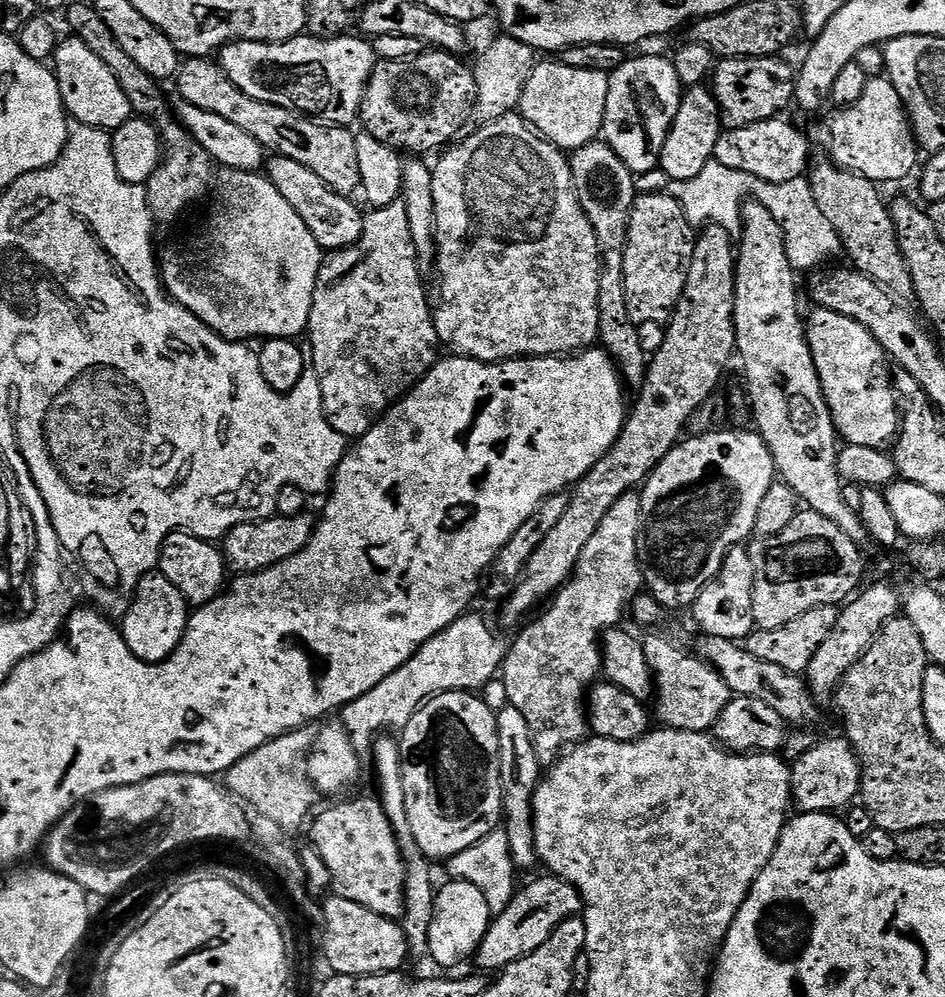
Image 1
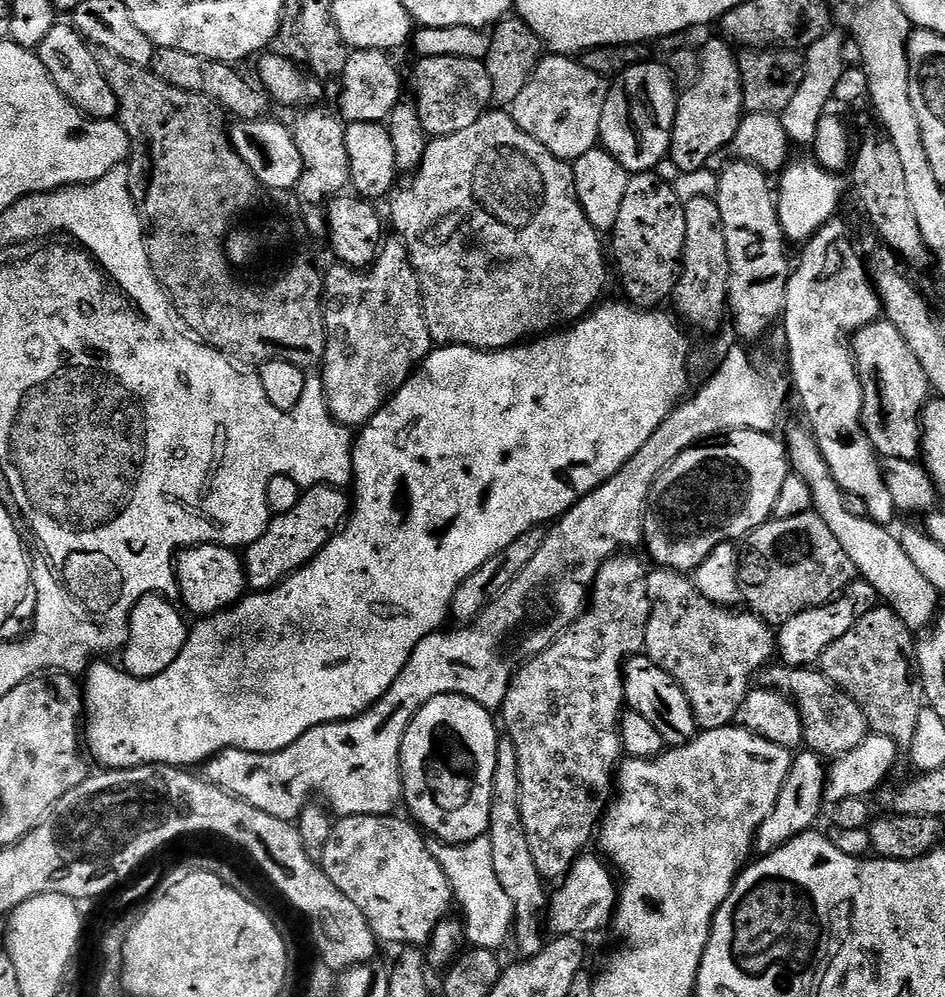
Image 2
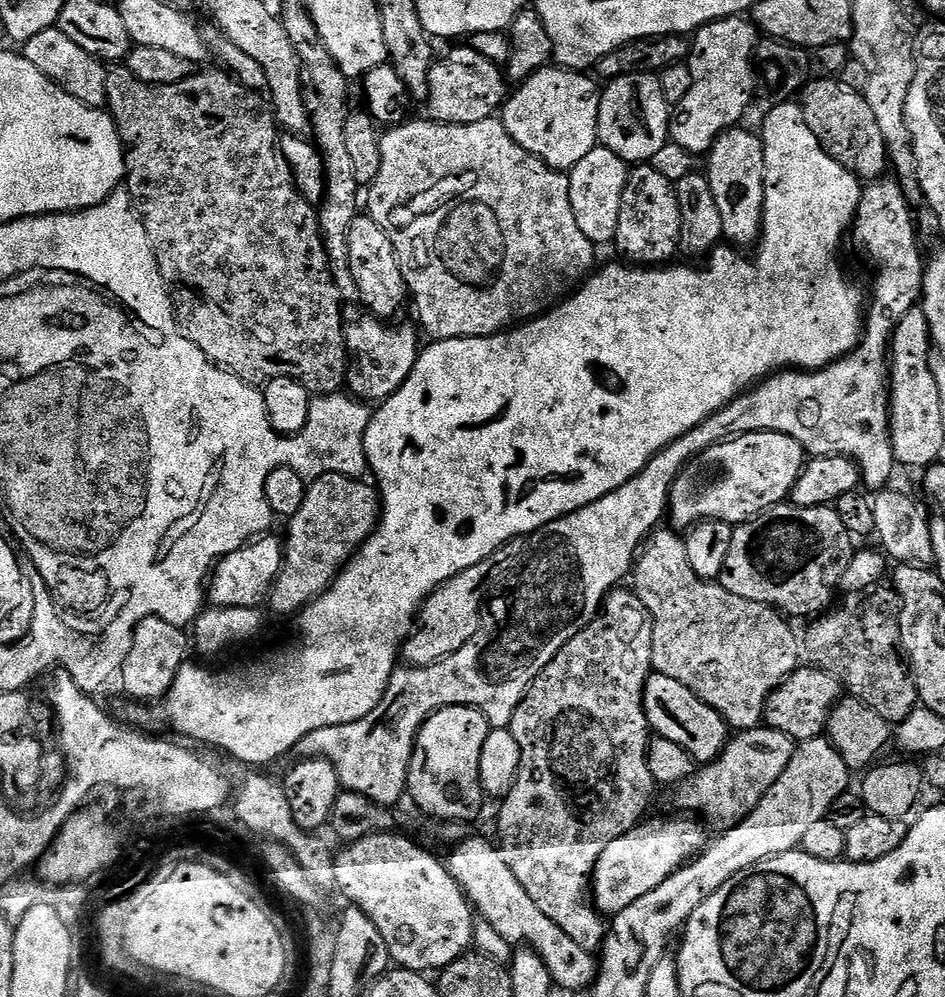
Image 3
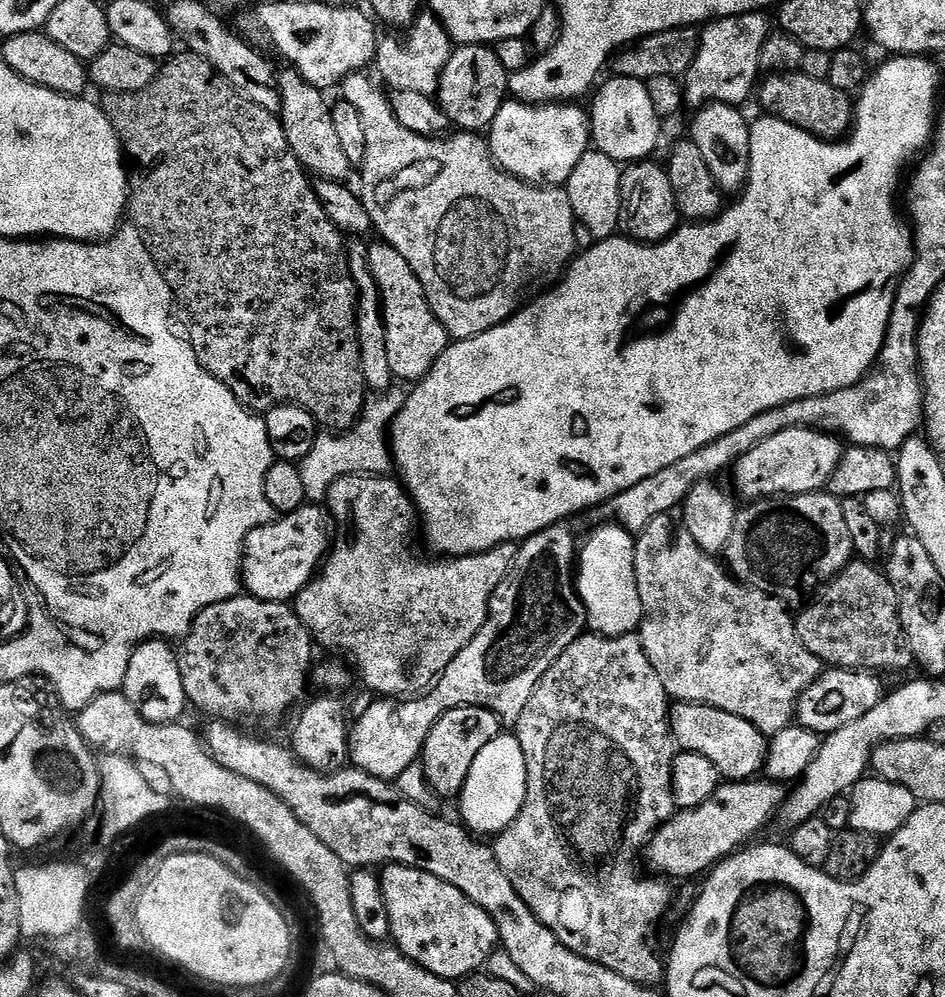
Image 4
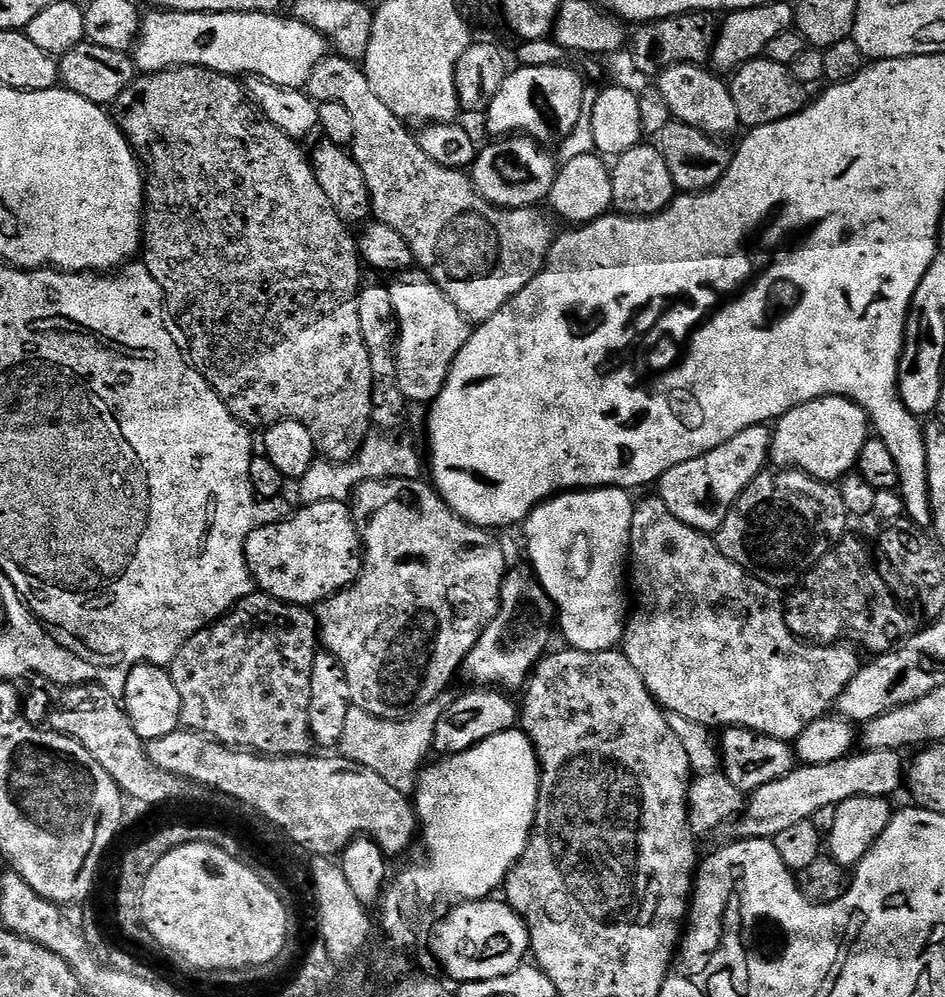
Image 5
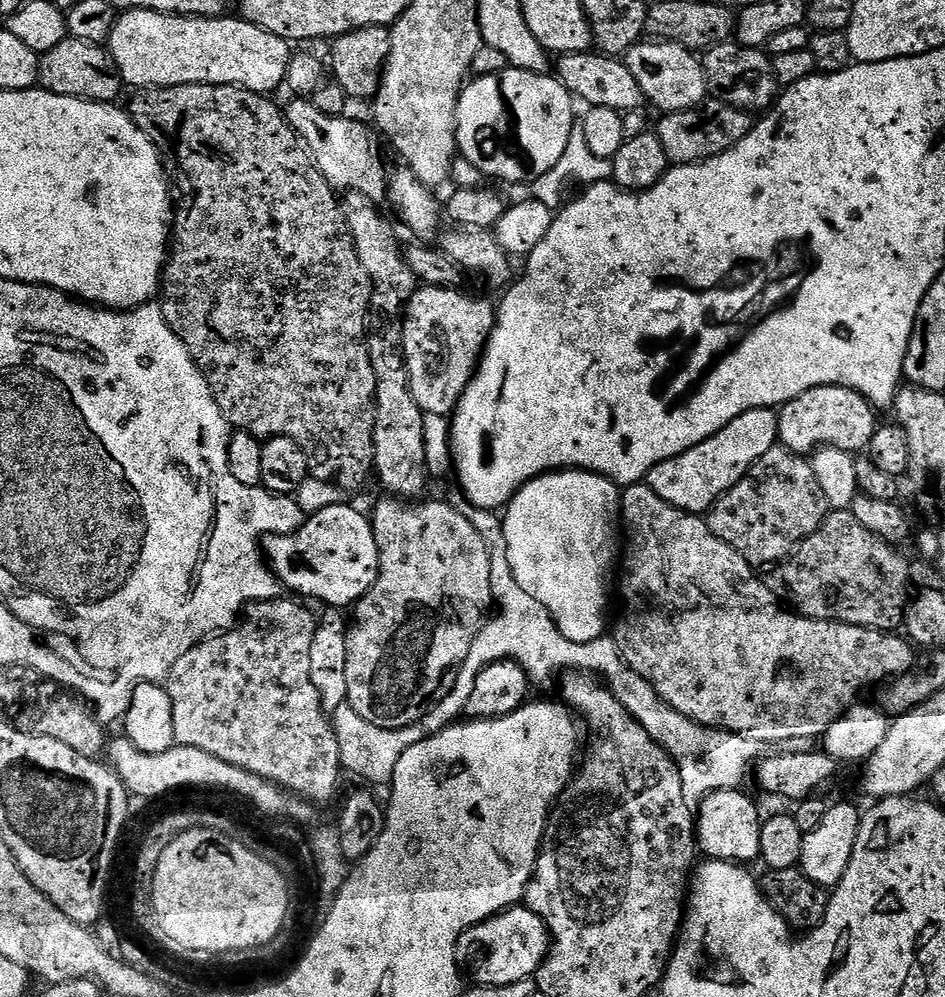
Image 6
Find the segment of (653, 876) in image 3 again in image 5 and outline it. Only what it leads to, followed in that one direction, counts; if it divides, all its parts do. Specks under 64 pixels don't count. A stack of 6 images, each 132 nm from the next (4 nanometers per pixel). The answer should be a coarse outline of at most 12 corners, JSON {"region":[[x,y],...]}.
{"region":[[860,750],[758,786],[743,835],[772,840],[822,806],[891,797],[899,751]]}

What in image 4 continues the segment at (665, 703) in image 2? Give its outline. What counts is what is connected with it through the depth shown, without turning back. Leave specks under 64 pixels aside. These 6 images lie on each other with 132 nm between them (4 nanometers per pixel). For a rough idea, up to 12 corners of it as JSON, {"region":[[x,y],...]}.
{"region":[[685,700],[668,710],[683,751],[728,782],[751,780],[769,737],[746,718]]}

